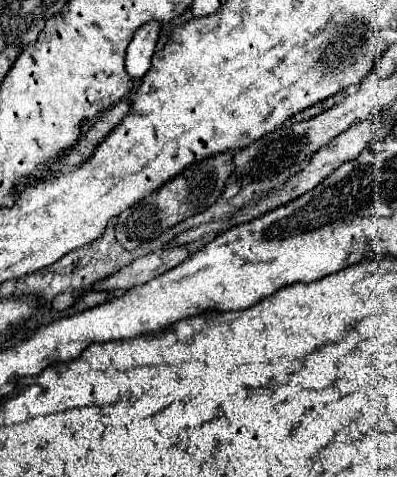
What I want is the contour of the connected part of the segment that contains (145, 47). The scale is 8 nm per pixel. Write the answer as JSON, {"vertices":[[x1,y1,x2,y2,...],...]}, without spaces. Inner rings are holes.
{"vertices":[[152,20,150,24,144,24,140,30,136,30,128,50,126,50,126,72,130,74,132,80,140,80,148,68,150,60,158,42,162,22]]}

